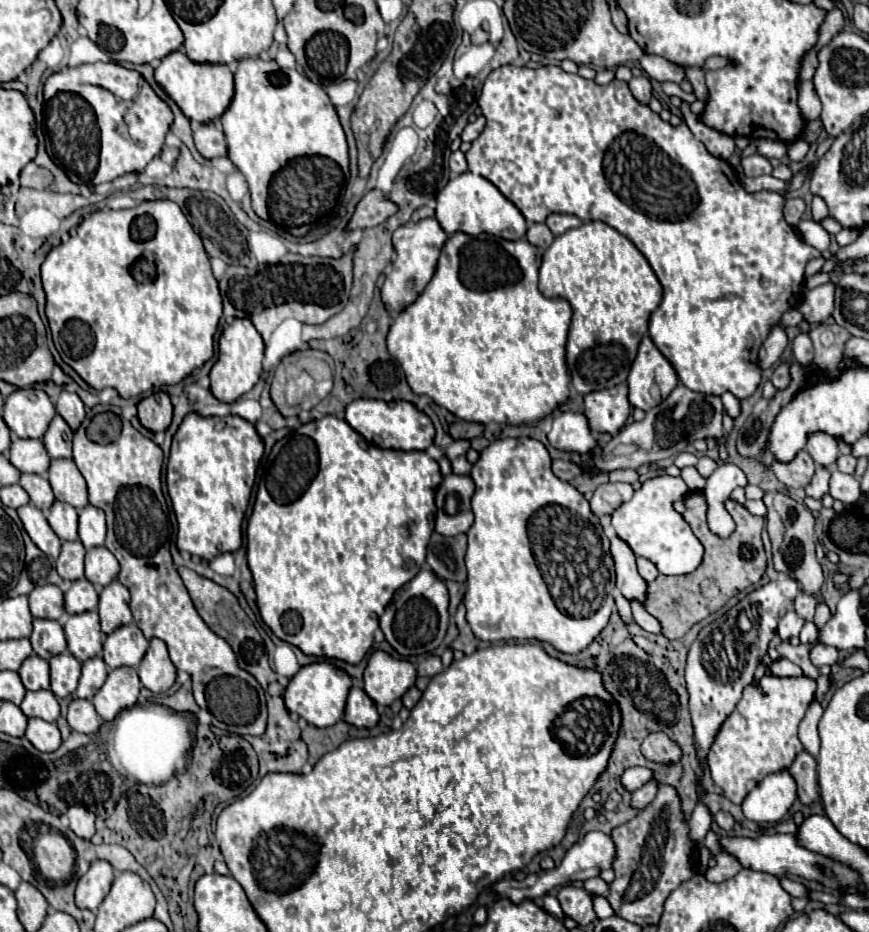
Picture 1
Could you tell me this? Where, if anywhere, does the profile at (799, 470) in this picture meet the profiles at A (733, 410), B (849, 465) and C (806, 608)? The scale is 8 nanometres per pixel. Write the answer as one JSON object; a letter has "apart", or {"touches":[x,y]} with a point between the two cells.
{"A":"apart","B":"apart","C":"apart"}

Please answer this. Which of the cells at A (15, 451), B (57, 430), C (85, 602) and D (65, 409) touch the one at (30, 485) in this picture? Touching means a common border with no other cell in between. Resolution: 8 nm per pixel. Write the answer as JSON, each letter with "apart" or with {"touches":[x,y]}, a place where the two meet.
{"A":{"touches":[33,473]},"B":"apart","C":"apart","D":"apart"}

